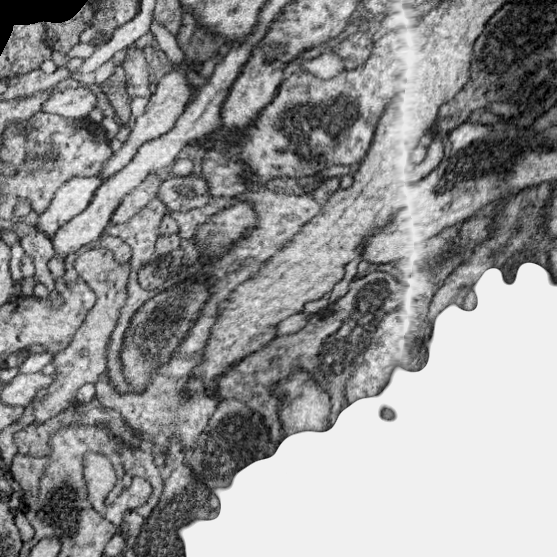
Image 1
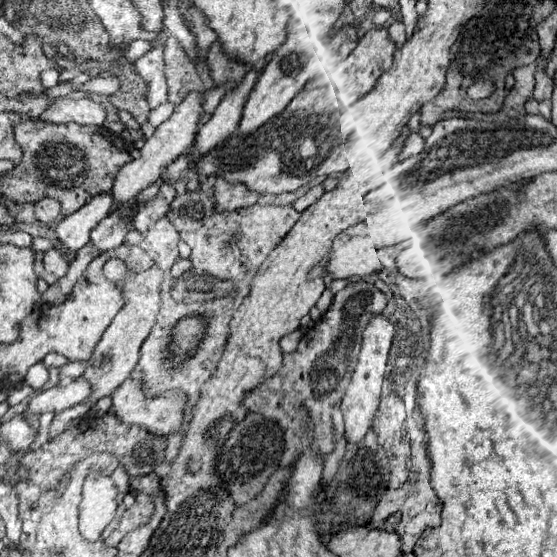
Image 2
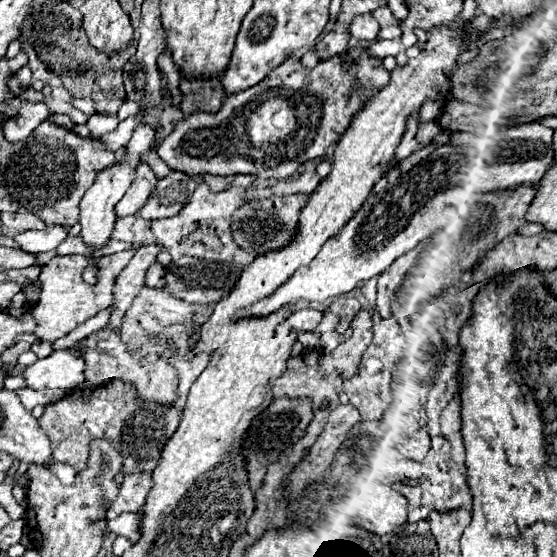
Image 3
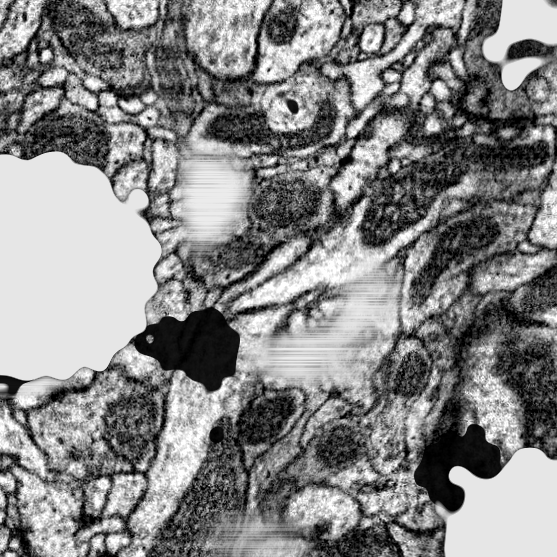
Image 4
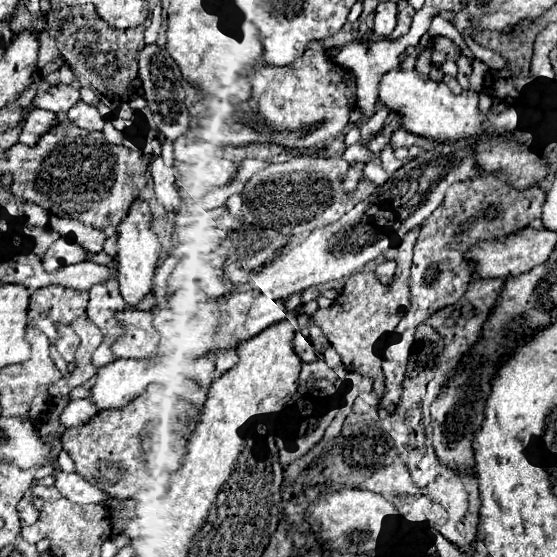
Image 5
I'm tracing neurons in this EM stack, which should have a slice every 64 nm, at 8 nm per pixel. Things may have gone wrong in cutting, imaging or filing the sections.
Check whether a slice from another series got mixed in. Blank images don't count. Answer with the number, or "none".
none

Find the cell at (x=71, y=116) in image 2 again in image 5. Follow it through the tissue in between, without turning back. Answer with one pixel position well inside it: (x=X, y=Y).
(x=39, y=123)

